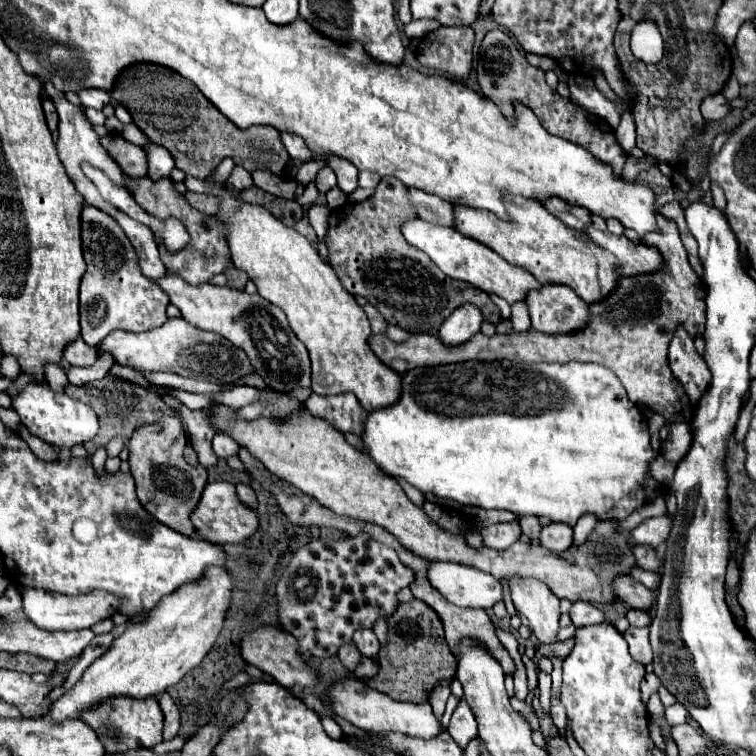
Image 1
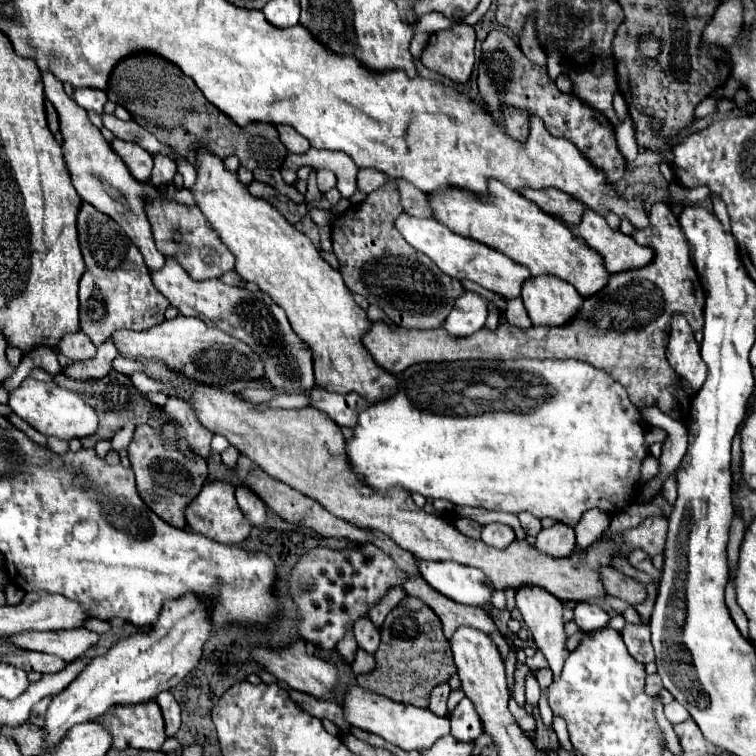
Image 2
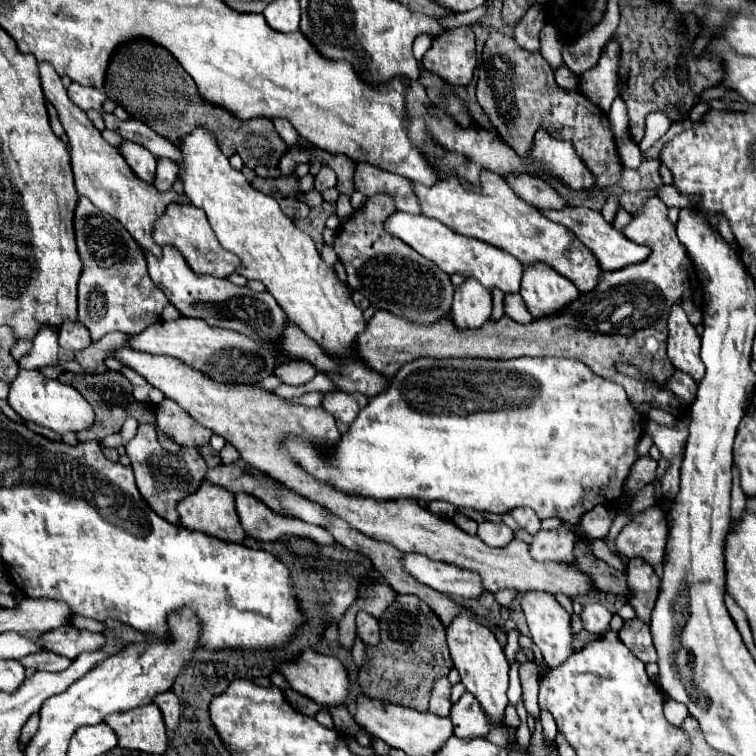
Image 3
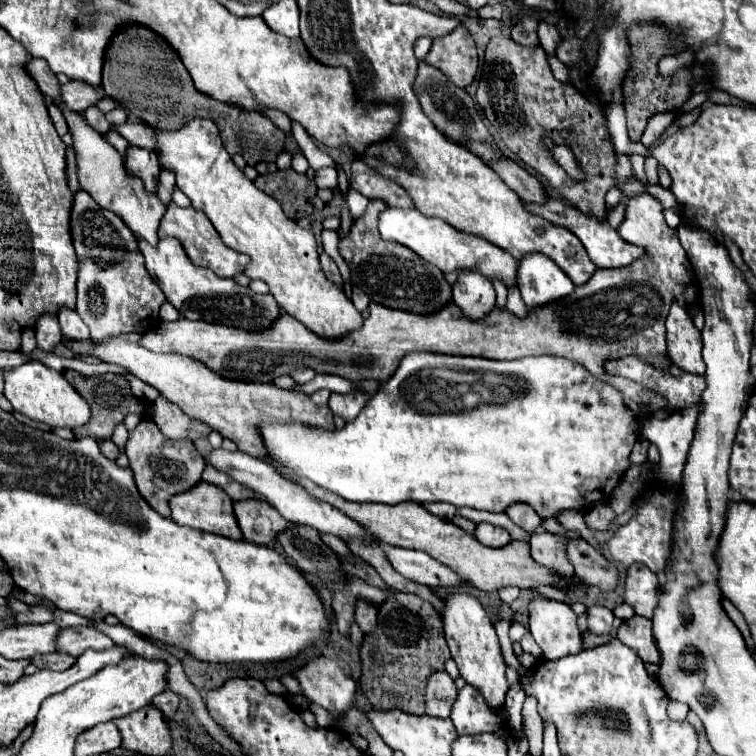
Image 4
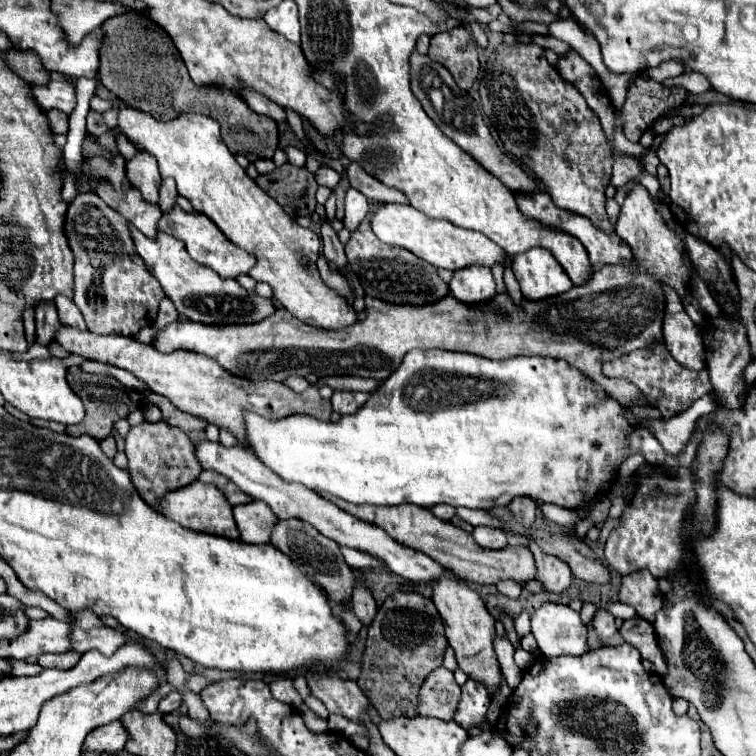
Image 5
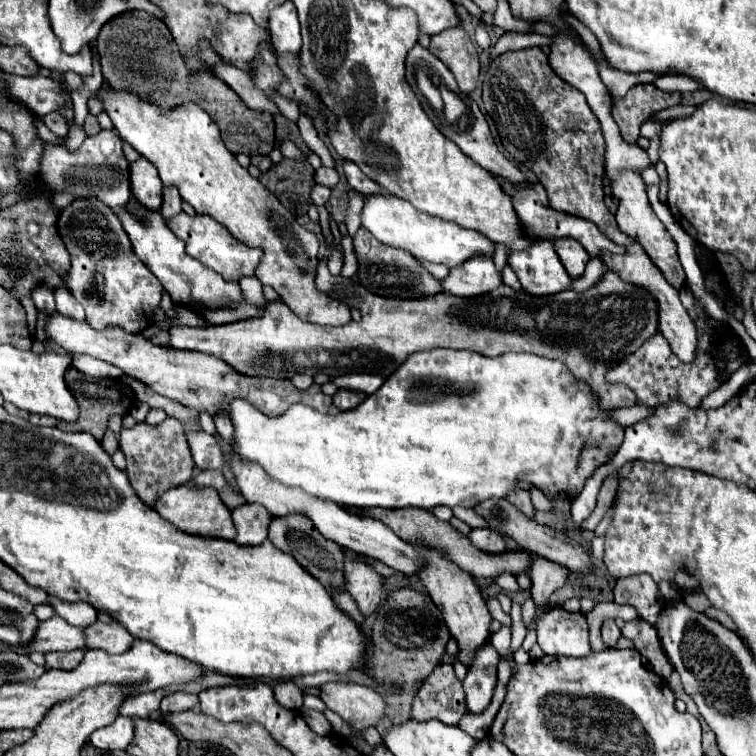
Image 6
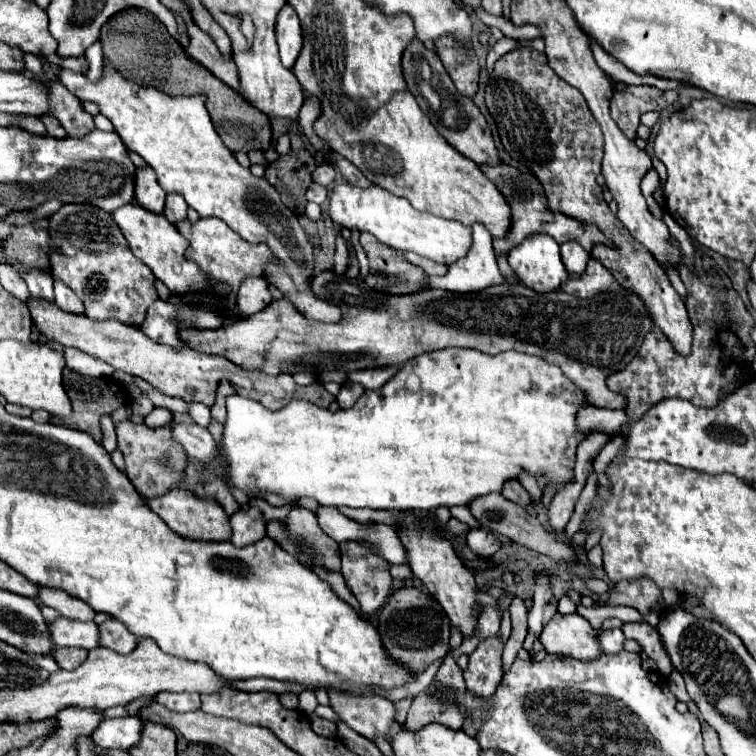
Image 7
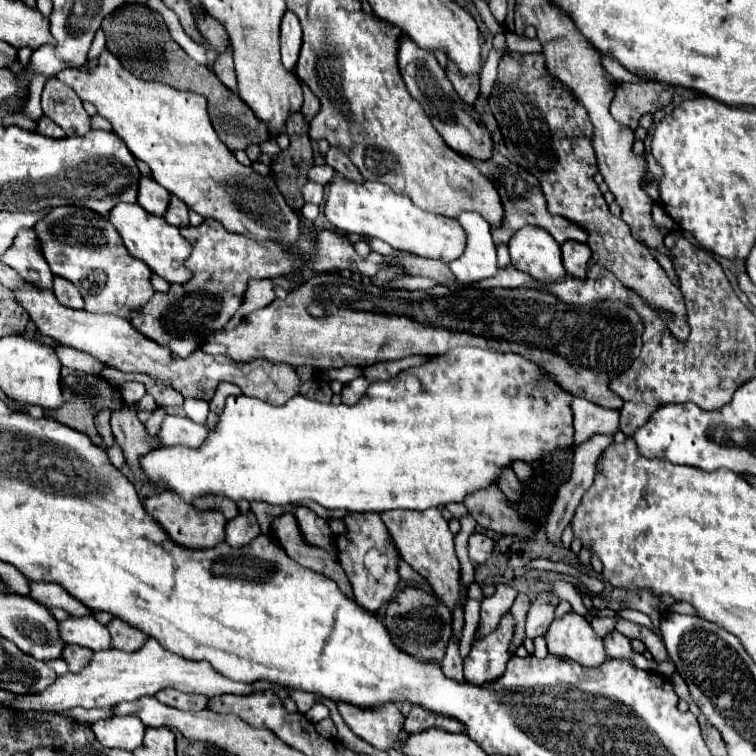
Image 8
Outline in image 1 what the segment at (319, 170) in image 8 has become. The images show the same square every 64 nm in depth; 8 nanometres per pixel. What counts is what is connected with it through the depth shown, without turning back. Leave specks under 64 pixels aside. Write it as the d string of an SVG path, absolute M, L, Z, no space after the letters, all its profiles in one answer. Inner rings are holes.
M322 168L322 170L318 172L318 176L316 176L316 186L318 186L318 190L320 190L322 194L328 192L330 188L336 186L336 174L334 174L330 168Z

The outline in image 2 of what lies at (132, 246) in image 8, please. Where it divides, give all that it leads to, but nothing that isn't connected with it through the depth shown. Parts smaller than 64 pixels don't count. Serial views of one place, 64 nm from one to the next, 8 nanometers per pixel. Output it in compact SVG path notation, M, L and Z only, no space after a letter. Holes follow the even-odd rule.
M166 258L164 268L150 272L154 286L170 300L182 316L194 316L204 320L212 328L220 328L226 334L250 344L258 352L266 366L266 378L274 388L286 388L290 392L312 390L314 386L314 362L308 348L290 328L286 312L264 292L250 292L246 288L234 288L222 280L192 280L176 258Z

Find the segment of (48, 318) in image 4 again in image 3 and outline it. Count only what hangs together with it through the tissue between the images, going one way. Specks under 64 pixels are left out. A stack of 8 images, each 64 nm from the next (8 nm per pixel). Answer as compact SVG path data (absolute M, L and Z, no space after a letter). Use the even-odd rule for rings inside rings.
M42 326L28 356L20 358L20 368L44 368L58 364L58 328Z

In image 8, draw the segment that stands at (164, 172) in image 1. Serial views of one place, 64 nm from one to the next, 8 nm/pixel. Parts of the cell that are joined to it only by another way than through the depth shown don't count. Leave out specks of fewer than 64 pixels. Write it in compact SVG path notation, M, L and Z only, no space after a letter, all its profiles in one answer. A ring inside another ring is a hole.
M172 196L172 198L170 198L170 208L168 208L168 212L166 212L164 218L166 218L172 226L176 226L176 228L184 228L184 226L190 224L190 222L188 222L188 206L186 206L184 202L180 202L180 198Z

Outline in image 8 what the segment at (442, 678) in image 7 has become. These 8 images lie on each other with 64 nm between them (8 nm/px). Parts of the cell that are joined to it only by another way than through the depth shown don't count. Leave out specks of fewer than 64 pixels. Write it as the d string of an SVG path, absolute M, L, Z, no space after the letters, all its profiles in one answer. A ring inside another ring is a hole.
M452 636L450 638L450 644L448 644L448 652L442 660L442 670L446 676L454 678L454 680L464 680L462 676L462 656L460 656L460 640L458 636Z

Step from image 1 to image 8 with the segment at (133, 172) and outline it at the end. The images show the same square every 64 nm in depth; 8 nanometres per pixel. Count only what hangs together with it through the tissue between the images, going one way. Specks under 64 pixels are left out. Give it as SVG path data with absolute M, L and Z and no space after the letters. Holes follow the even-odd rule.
M146 176L140 178L138 204L144 210L148 210L150 214L156 214L156 216L164 216L166 210L168 210L168 202L170 202L170 192L168 190L164 190L152 178L146 178Z

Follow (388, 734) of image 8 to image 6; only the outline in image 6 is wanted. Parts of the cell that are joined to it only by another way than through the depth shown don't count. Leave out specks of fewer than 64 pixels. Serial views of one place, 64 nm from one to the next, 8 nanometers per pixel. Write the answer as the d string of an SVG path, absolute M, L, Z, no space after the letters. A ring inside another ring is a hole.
M328 682L322 686L320 698L354 730L376 726L388 708L380 694L354 682Z

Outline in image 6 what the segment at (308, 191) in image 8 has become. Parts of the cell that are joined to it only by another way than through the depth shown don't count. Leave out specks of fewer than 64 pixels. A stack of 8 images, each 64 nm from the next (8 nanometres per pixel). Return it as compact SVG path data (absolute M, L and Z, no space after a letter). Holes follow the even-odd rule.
M316 184L316 186L312 188L312 202L314 202L316 206L324 206L328 198L330 198L330 188L326 188L326 186L322 186L322 184Z

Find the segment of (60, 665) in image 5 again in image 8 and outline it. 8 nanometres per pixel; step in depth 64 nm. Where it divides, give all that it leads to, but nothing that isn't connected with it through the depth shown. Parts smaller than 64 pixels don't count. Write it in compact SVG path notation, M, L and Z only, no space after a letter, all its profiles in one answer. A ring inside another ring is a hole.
M66 646L62 658L68 662L70 672L78 672L84 670L88 666L88 660L92 660L92 650L84 648L84 646Z

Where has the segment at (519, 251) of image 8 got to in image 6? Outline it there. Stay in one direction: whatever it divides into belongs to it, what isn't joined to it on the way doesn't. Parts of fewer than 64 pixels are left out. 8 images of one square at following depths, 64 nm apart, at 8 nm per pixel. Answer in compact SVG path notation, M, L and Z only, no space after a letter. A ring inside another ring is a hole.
M536 240L520 252L510 252L508 264L516 272L522 288L532 296L548 296L570 288L572 278L564 270L550 240Z

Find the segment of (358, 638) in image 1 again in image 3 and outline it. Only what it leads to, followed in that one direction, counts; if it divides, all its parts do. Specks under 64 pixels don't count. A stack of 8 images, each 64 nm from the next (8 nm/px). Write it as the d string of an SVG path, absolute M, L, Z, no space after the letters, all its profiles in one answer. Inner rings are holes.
M360 610L356 616L356 634L364 640L364 644L374 646L378 642L378 620Z

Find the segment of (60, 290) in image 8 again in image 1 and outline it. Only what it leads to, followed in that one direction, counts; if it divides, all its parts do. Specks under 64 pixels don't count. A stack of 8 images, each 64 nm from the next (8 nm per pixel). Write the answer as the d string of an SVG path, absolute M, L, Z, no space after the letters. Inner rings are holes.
M76 338L74 342L68 342L64 348L64 358L72 366L90 366L98 358L98 352L94 346L88 346L82 338Z

